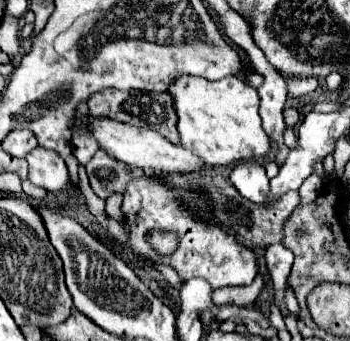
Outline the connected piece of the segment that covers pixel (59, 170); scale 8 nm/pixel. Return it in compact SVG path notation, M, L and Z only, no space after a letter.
M37 146L27 154L27 162L29 162L29 180L35 186L41 186L49 192L63 192L71 186L65 160L55 150Z

